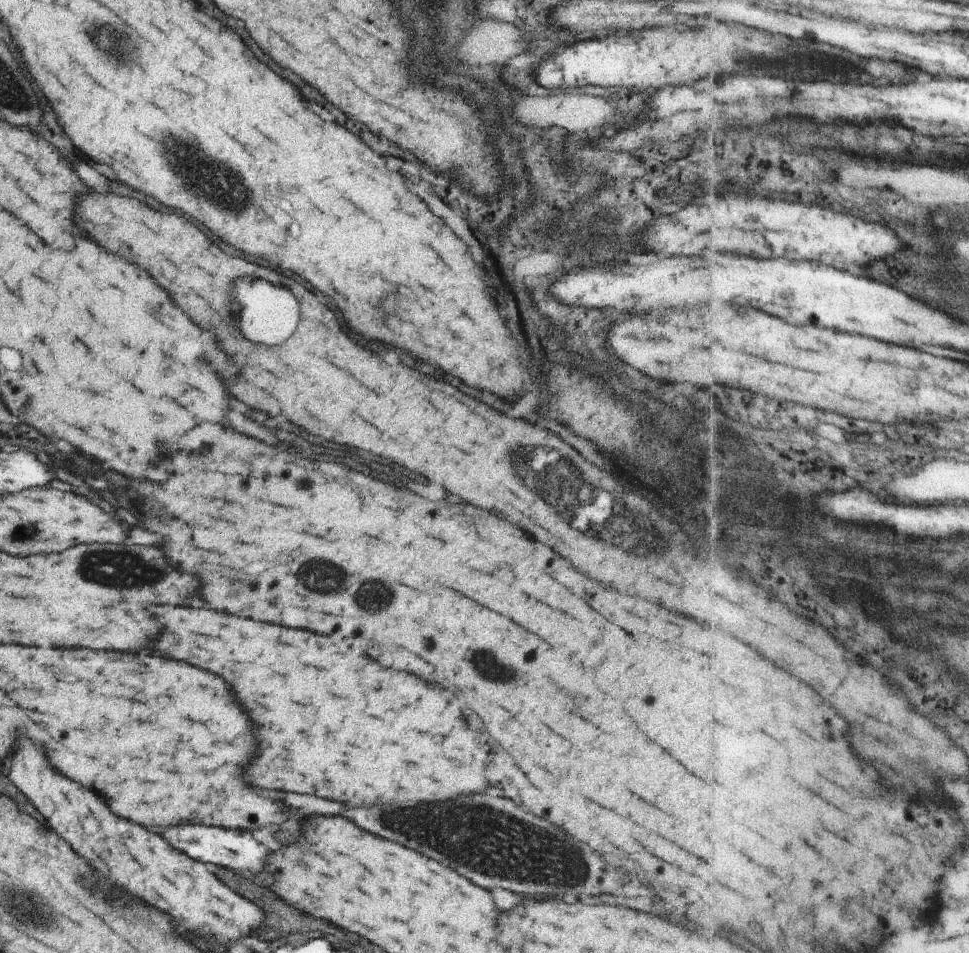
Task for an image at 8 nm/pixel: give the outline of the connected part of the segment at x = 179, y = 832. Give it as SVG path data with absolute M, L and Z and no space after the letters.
M177 824L171 828L165 828L161 836L175 848L191 856L193 860L199 862L213 862L217 866L225 868L237 868L237 870L249 870L251 874L257 874L263 868L267 848L263 844L257 844L251 834L247 832L237 832L237 830L223 830L223 828L213 828L213 826L195 826L195 824Z

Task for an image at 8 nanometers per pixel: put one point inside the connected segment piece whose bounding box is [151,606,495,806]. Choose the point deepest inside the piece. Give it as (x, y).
(332, 724)

